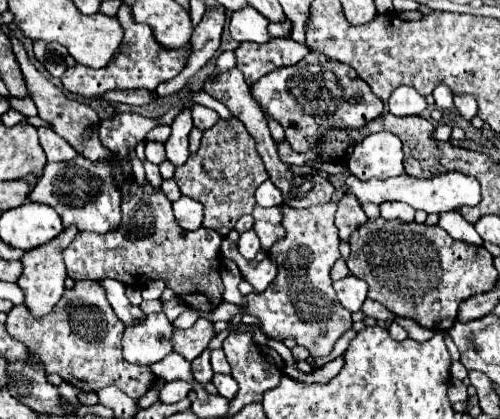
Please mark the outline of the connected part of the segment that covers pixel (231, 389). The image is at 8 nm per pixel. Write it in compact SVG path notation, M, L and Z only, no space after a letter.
M213 375L213 385L217 387L219 395L223 395L225 399L233 399L239 391L239 383L235 383L231 375Z

